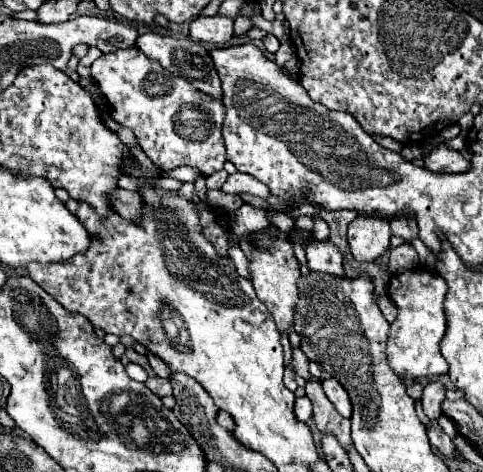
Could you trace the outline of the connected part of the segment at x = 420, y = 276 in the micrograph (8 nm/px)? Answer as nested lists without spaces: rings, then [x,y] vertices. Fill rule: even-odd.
[[[404,270],[390,278],[388,296],[398,308],[396,320],[390,324],[388,332],[388,362],[400,374],[410,374],[412,378],[422,376],[444,376],[448,372],[448,364],[440,354],[440,340],[446,334],[446,316],[444,316],[444,296],[446,282],[430,270]]]

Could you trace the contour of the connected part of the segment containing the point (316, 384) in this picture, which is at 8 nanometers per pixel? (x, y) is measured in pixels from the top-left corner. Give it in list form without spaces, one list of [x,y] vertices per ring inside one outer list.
[[[320,380],[306,382],[306,396],[310,398],[310,402],[314,406],[314,422],[316,422],[318,430],[324,434],[334,434],[338,438],[338,442],[344,448],[348,448],[352,444],[350,420],[342,418],[338,414],[338,410],[334,410],[334,406],[328,402],[326,394],[322,392]]]

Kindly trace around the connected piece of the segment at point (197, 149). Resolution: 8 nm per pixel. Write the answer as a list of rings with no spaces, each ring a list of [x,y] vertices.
[[[136,46],[102,54],[92,64],[92,78],[106,96],[114,122],[136,134],[140,148],[156,166],[164,170],[192,166],[206,176],[222,170],[226,162],[222,138],[226,110],[222,100],[212,98],[210,94],[196,90],[184,78],[170,74]]]

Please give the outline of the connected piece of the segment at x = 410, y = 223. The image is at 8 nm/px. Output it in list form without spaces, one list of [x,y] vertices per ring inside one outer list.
[[[400,214],[396,218],[390,218],[390,226],[392,226],[392,234],[404,238],[406,242],[410,242],[412,238],[418,236],[418,226],[416,226],[414,218],[410,218],[410,216]]]

